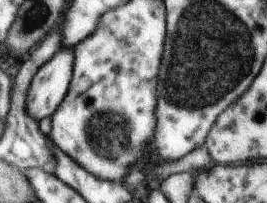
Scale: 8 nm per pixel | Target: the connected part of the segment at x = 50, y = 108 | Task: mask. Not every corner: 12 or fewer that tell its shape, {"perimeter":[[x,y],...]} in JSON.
{"perimeter":[[62,47],[35,75],[27,113],[56,114],[68,95],[74,49]]}

